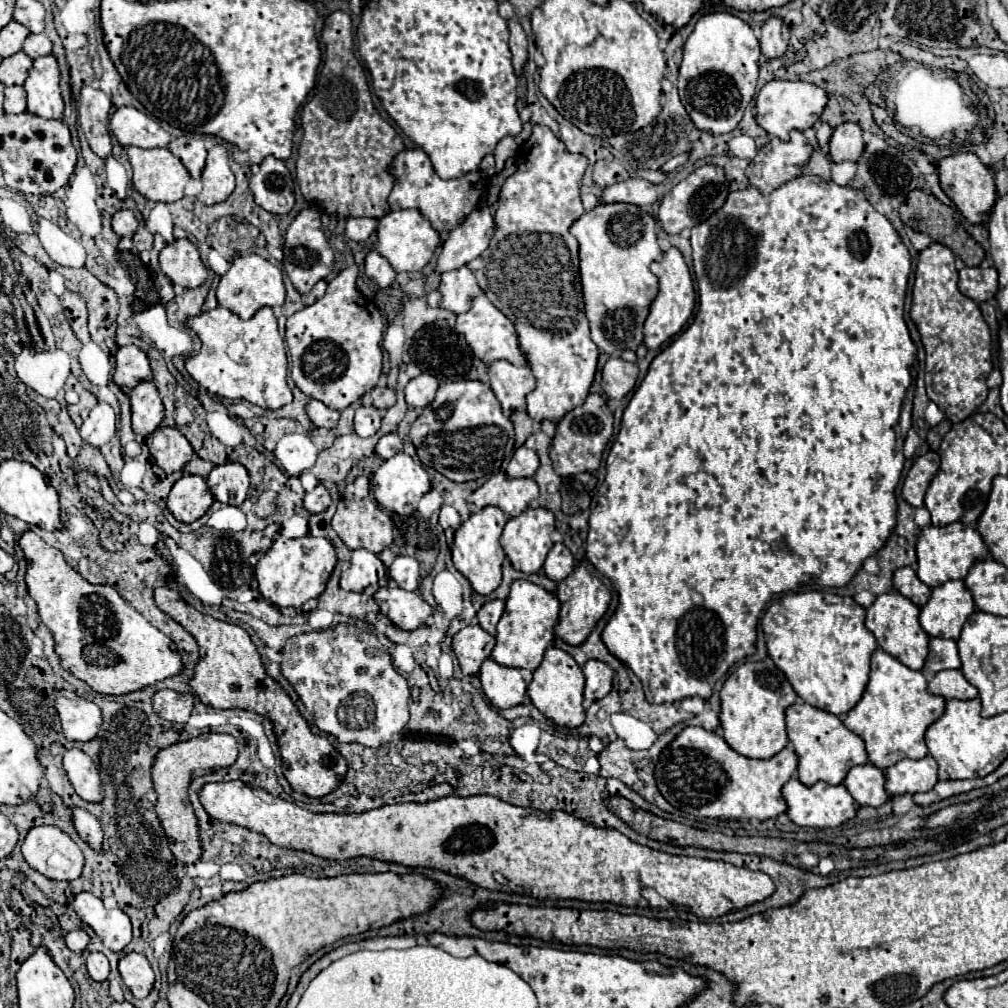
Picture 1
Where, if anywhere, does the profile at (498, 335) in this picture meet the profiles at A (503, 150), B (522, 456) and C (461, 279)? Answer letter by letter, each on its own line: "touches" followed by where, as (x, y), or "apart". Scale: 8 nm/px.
A: apart
B: apart
C: touches (471, 304)

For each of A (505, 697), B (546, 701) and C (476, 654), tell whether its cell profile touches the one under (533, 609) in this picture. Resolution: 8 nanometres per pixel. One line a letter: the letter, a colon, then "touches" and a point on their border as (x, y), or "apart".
A: touches (509, 666)
B: touches (543, 658)
C: touches (494, 645)

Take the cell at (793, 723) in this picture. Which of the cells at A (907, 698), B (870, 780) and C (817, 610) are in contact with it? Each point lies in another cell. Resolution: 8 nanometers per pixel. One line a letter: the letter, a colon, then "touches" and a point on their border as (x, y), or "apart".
A: touches (858, 736)
B: touches (851, 768)
C: touches (819, 708)

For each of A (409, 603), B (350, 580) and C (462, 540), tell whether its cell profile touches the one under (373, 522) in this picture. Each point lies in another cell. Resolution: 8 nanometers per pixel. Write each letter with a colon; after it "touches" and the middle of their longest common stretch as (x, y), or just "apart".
A: apart
B: touches (366, 550)
C: apart

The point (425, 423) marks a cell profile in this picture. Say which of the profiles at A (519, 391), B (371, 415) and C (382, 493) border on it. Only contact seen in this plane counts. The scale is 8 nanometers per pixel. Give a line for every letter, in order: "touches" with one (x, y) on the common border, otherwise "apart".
A: touches (497, 399)
B: apart
C: touches (422, 463)

